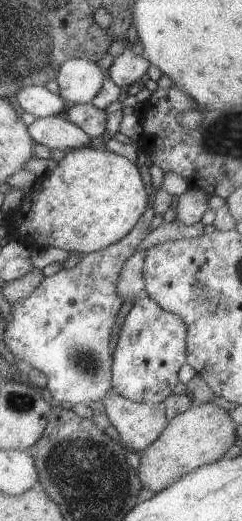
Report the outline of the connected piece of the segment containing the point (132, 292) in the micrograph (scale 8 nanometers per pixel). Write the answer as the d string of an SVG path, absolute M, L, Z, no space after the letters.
M137 249L124 263L116 280L117 296L125 300L131 300L132 304L143 295L144 278L142 264L145 249Z

